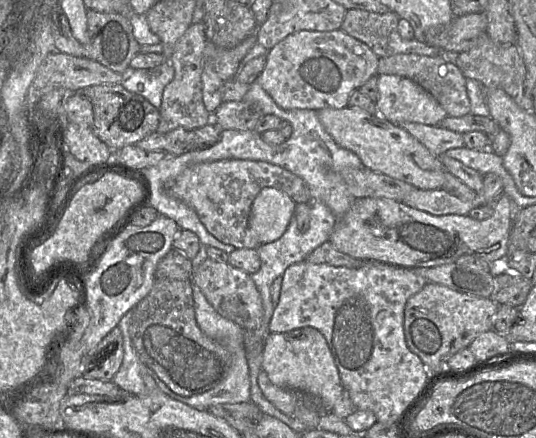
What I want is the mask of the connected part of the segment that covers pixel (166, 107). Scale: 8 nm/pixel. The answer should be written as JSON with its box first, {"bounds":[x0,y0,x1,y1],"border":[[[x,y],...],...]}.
{"bounds":[157,22,212,134],"border":[[[201,22],[193,23],[175,45],[171,56],[174,77],[163,90],[162,104],[158,109],[160,120],[157,132],[166,134],[178,127],[194,130],[212,121],[212,114],[205,108],[202,97],[205,47],[205,27]]]}

